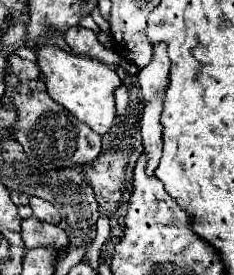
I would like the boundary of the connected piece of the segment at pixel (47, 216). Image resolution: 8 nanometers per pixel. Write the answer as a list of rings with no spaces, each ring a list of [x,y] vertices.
[[[30,198],[30,206],[34,210],[34,216],[40,218],[42,222],[50,222],[50,224],[60,222],[60,218],[58,218],[58,214],[56,214],[56,210],[54,210],[54,206],[50,202],[40,200],[40,198]]]

